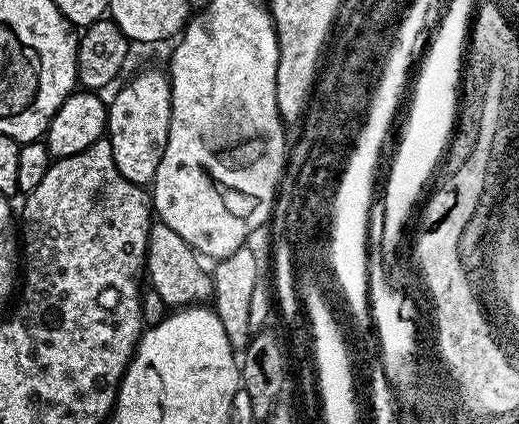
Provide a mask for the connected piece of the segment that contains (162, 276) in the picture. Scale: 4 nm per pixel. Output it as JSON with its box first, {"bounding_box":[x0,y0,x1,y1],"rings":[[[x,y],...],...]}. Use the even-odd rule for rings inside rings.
{"bounding_box":[145,220,214,308],"rings":[[[154,220],[150,224],[150,235],[146,245],[145,277],[150,277],[154,294],[166,308],[181,308],[195,304],[206,304],[214,297],[214,284],[209,269],[202,267],[203,259],[168,224]]]}

